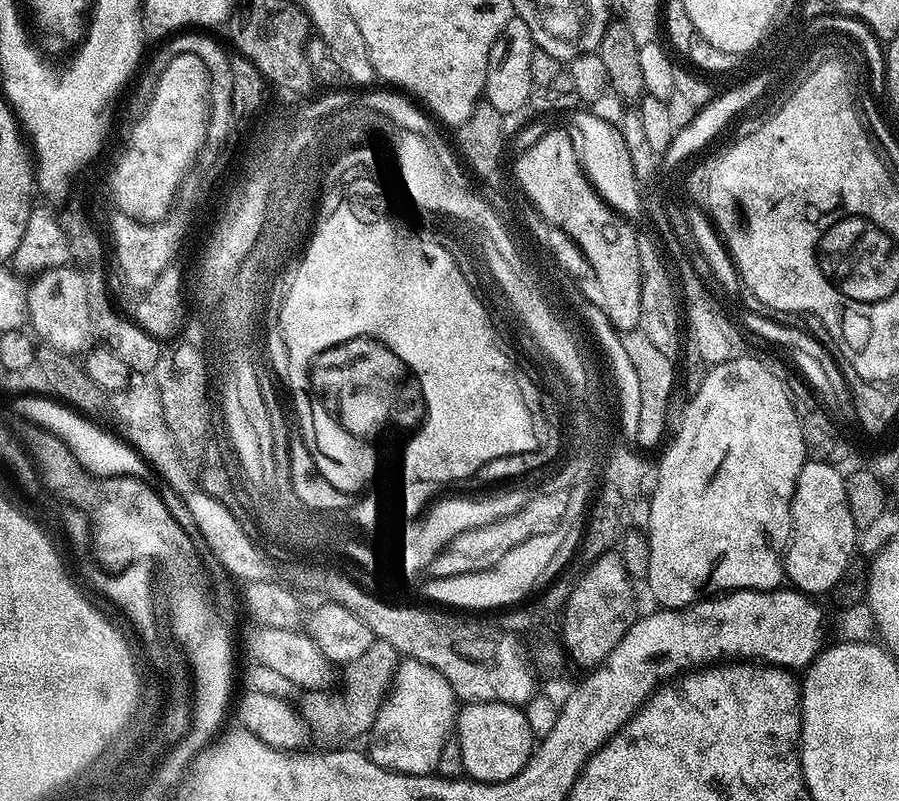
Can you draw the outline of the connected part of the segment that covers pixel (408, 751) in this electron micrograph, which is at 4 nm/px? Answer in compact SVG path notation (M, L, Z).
M405 659L396 671L391 692L372 723L366 754L378 766L391 772L411 776L435 773L442 748L453 735L457 716L458 701L450 682L446 682L438 670L417 660Z

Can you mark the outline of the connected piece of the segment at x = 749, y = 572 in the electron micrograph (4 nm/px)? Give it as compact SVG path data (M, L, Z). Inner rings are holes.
M741 354L734 357L732 360L722 361L720 364L713 364L708 372L703 373L703 391L700 392L700 396L691 397L684 408L684 417L680 420L680 429L676 432L676 437L672 440L672 445L668 449L663 449L664 457L658 460L658 466L663 471L660 485L653 487L650 492L650 498L652 494L652 505L648 508L648 528L646 527L646 535L648 538L648 545L650 546L650 574L646 581L646 587L652 591L652 596L657 600L661 609L665 608L687 608L690 604L695 604L698 600L703 600L709 596L717 594L723 594L731 592L733 590L739 590L742 588L754 588L757 592L771 592L779 589L781 585L785 583L786 577L784 575L784 553L788 550L788 541L792 538L792 495L796 489L796 479L798 474L802 470L803 466L803 442L802 442L802 430L800 429L800 423L798 422L798 414L794 410L794 406L790 402L788 392L784 389L783 379L778 375L775 376L762 361L756 356L748 356L749 354Z

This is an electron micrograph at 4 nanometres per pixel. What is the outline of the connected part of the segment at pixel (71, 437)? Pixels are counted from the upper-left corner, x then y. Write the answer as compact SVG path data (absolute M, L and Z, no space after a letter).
M21 393L14 399L14 410L22 418L40 427L41 431L58 437L75 456L79 467L97 479L133 476L144 478L150 472L149 463L119 435L115 436L94 423L91 417L68 404L47 395Z

